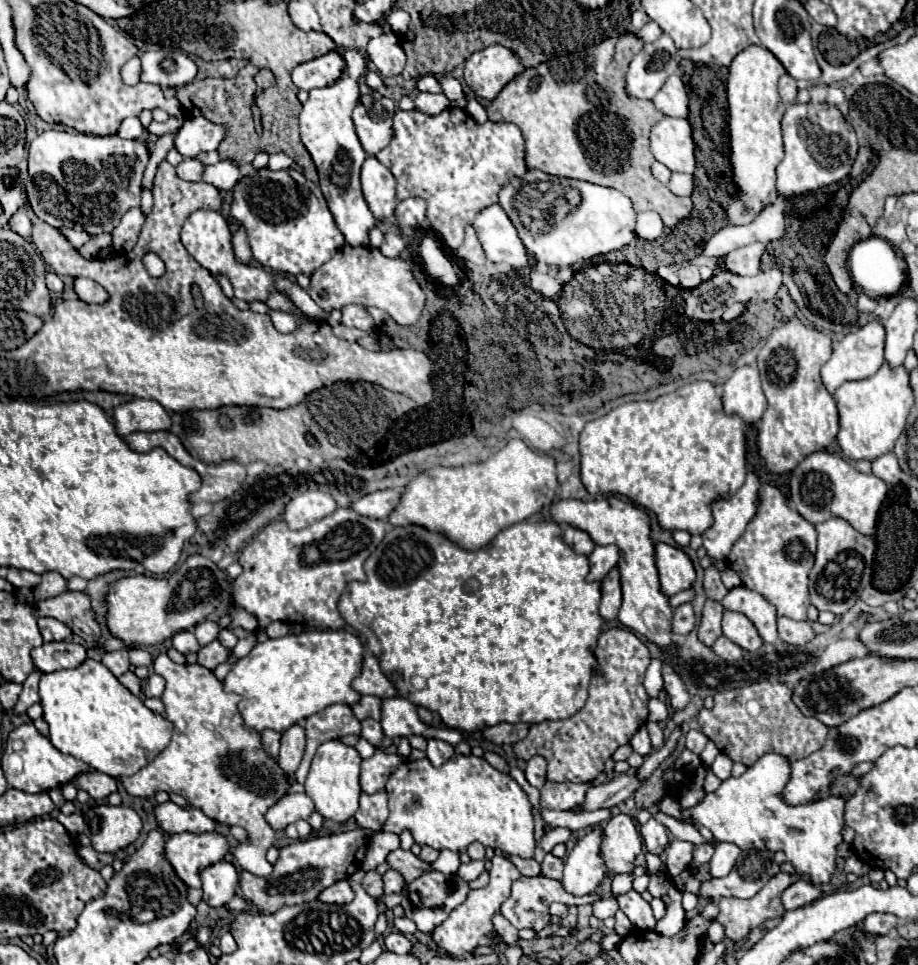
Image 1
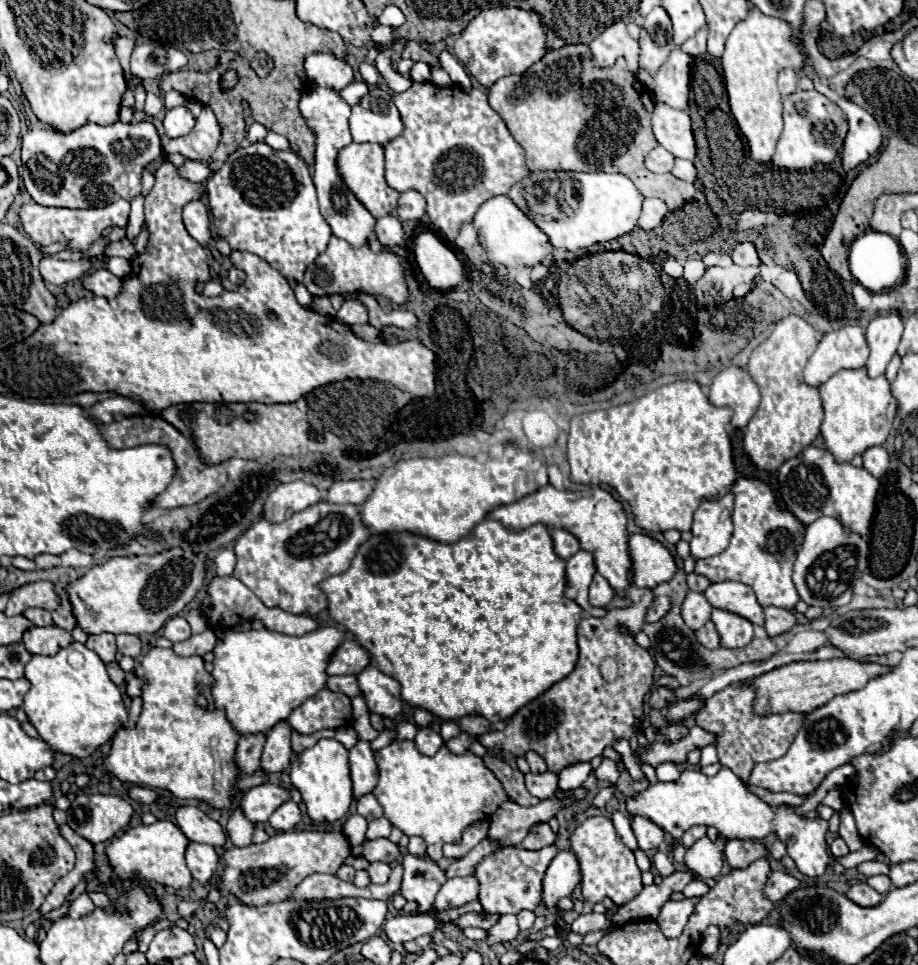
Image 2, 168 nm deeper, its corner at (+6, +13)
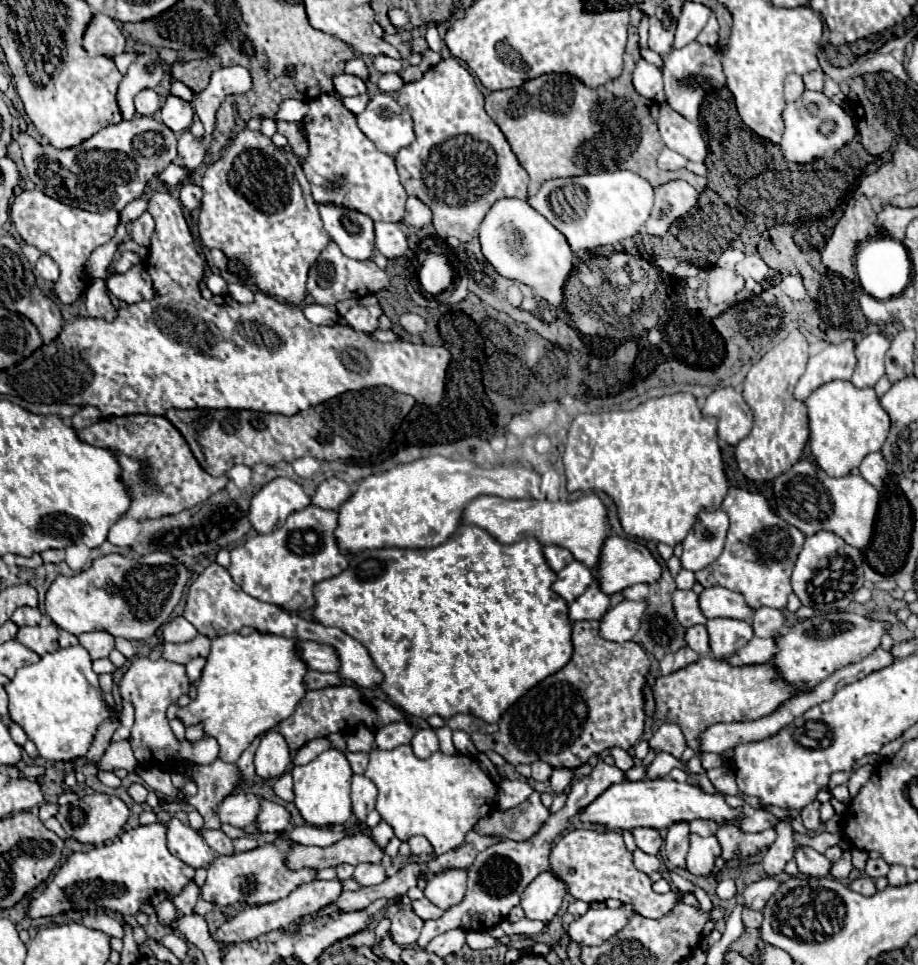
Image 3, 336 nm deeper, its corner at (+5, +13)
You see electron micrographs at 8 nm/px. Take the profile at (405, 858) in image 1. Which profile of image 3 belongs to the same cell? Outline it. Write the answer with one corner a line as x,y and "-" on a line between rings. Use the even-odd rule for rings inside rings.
355,833
339,839
329,847
307,847
307,845
291,845
285,857
287,869
299,871
303,867
309,869
327,869
337,867
341,863
359,865
359,863
381,863
383,849
365,833

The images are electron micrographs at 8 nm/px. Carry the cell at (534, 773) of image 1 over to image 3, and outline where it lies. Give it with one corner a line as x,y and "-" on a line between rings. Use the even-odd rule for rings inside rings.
535,761
531,765
531,769
533,769
533,779
535,781
547,781
551,777
551,773
553,773
553,767
543,763
543,761

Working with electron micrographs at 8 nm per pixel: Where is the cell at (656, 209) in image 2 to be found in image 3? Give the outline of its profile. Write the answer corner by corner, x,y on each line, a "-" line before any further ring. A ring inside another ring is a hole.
669,181
655,189
655,205
645,227
649,235
663,237
673,221
687,215
699,201
699,191
687,181

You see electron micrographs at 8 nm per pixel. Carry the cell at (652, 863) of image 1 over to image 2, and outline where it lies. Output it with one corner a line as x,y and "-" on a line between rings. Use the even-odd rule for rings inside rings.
656,851
654,857
652,857
652,863
654,863
654,867
658,869
658,873
662,877
666,877
666,875
670,875
674,871
674,863
670,861
670,857
664,851

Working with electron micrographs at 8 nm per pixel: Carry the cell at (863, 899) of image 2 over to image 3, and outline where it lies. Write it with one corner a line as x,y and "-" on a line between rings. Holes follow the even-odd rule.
861,877
861,879
855,879
849,887
851,887
853,891
861,893
861,895
873,895
873,893
877,893
875,883
873,883
873,879
871,879
871,877

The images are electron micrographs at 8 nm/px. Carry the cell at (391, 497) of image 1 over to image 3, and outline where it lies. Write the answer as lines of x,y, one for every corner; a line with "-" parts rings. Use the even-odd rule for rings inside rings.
331,477
327,481
323,481
315,495
311,497
311,503
321,507
321,509
339,509
341,503
345,503
353,493
353,487
337,477

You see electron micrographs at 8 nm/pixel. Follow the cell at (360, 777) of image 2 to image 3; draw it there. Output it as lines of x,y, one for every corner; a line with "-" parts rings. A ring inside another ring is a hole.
353,775
351,783
352,811
359,821
365,821
367,813
375,809
377,787
365,775

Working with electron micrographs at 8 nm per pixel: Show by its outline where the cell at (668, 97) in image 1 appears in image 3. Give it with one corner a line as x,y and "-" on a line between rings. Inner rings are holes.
697,41
685,45
683,49
671,49
663,65
663,81
665,81
665,95
667,105
681,113
687,121
699,121
699,109
709,91
719,91
727,85
725,73
721,67
721,51
713,45
701,45

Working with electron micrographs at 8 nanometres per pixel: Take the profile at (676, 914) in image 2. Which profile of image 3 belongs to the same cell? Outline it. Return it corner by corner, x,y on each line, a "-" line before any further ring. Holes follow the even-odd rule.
575,829
563,835
555,847
551,849
549,855
549,871
565,883
567,893
573,899
581,899
587,903
593,901
607,901
607,899
619,899
623,903
631,903
635,911
643,917
659,919
667,915
675,901
677,895
673,891
665,895
657,895
651,889
651,879
637,871
633,865
633,855
625,849
623,837
617,831
607,831
607,829

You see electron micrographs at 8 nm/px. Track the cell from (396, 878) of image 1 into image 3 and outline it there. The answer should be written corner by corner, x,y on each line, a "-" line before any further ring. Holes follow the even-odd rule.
361,863
355,867
353,871
353,879
361,885
361,887
367,887
367,885
379,885
385,881
385,869
383,865
373,865
373,863

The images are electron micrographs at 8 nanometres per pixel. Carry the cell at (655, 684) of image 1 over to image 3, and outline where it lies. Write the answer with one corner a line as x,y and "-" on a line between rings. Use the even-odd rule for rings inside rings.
573,561
565,569
557,573
557,581
553,583
553,591
561,595
567,603
573,603
575,597
581,595
581,579
593,579
593,571
583,563

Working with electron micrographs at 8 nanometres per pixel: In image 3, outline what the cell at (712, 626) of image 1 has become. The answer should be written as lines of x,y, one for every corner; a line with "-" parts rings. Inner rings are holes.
677,589
673,593
673,609
675,609
677,621
683,627
693,627
693,625
699,625
699,623
705,625
707,623
705,615
699,609
697,595
693,591
681,591
681,589

